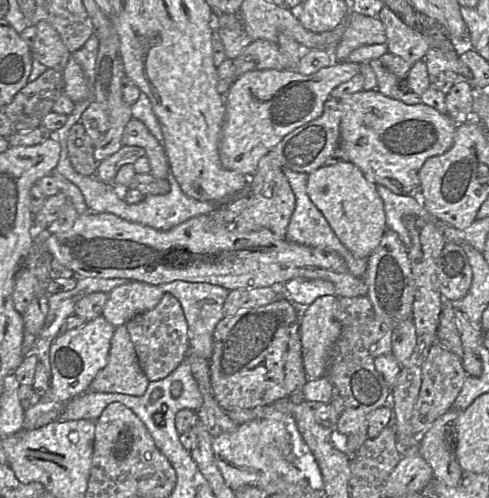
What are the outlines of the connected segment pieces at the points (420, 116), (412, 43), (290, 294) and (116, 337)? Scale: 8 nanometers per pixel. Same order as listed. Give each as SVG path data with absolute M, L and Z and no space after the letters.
M362 90L345 95L339 101L341 111L339 148L346 155L346 161L357 166L369 181L383 185L396 194L414 196L419 190L419 171L425 161L445 153L453 145L457 124L447 114L440 113L426 104L407 105L384 96L378 90Z
M387 6L380 10L377 17L385 27L388 52L399 56L411 66L424 59L430 45L421 33L407 26Z
M291 279L283 284L285 294L295 305L300 308L309 306L318 297L336 295L332 282L323 279Z
M126 324L115 328L108 363L85 392L142 396L149 384L142 371Z

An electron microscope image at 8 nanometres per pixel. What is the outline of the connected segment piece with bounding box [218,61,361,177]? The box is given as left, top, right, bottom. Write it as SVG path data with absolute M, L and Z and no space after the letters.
M344 61L310 75L266 69L249 71L236 78L224 97L225 118L218 146L222 166L251 176L261 157L287 134L319 118L331 91L360 73L360 67L359 63Z

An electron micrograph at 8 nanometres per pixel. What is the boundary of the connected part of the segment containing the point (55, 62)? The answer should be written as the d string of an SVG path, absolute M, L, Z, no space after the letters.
M47 22L36 25L36 38L32 47L33 59L49 69L63 71L72 53L62 42L58 32Z

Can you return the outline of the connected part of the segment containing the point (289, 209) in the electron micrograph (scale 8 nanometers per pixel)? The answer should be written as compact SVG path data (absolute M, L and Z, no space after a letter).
M283 170L268 172L258 193L249 192L247 207L232 225L239 232L261 228L285 238L287 226L295 209L295 195Z

